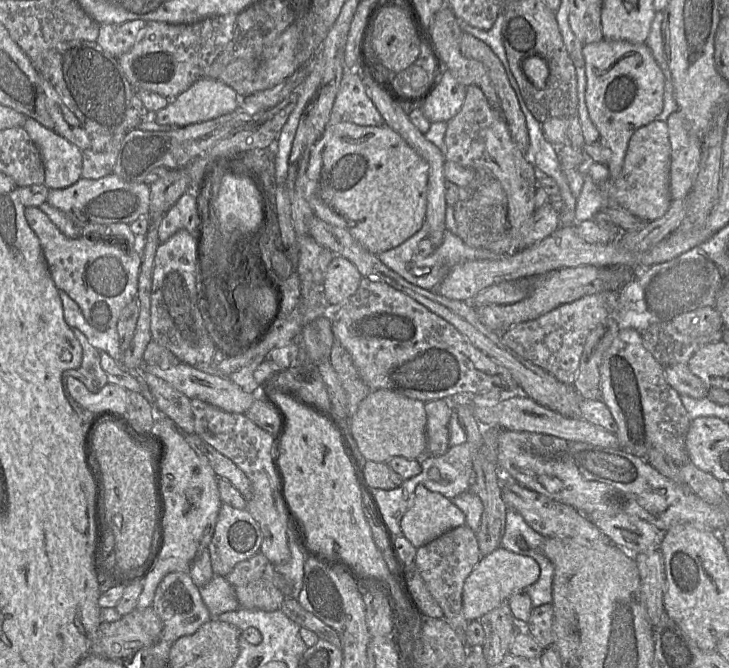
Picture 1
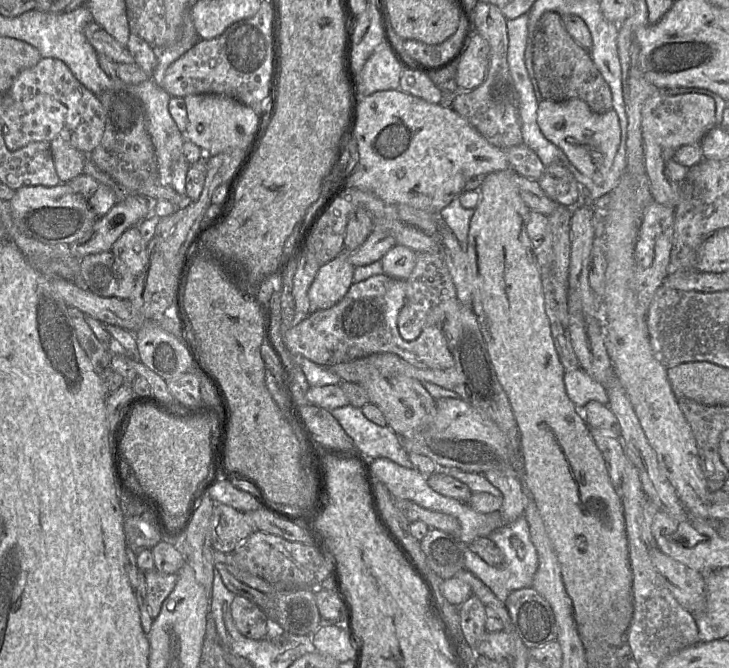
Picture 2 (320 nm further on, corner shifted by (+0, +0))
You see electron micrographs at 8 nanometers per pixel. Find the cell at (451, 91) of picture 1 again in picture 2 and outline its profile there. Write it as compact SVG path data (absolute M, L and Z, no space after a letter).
M476 33L457 62L458 89L472 90L484 82L489 67L489 52L490 46L487 40Z

